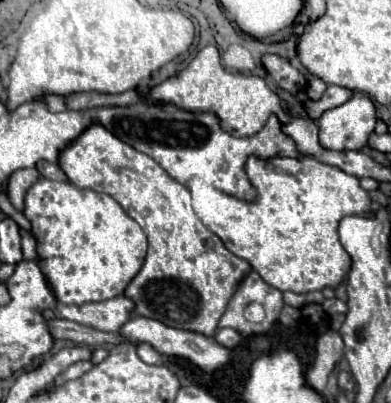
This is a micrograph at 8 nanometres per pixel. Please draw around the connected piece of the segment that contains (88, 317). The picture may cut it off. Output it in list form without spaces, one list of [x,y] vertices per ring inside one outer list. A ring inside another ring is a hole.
[[[120,295],[116,299],[108,299],[100,303],[84,303],[82,307],[58,303],[54,313],[58,319],[68,319],[80,325],[94,327],[98,331],[112,333],[118,331],[130,319],[132,307],[134,303],[128,297]]]

